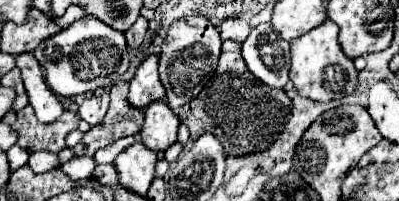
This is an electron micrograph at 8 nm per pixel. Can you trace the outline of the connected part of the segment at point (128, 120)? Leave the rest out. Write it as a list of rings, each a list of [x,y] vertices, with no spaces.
[[[117,81],[111,87],[111,103],[107,115],[99,125],[91,127],[83,135],[83,139],[73,147],[75,155],[93,157],[99,149],[111,145],[113,141],[139,133],[143,123],[143,111],[127,103],[127,91],[129,91],[127,81]]]

